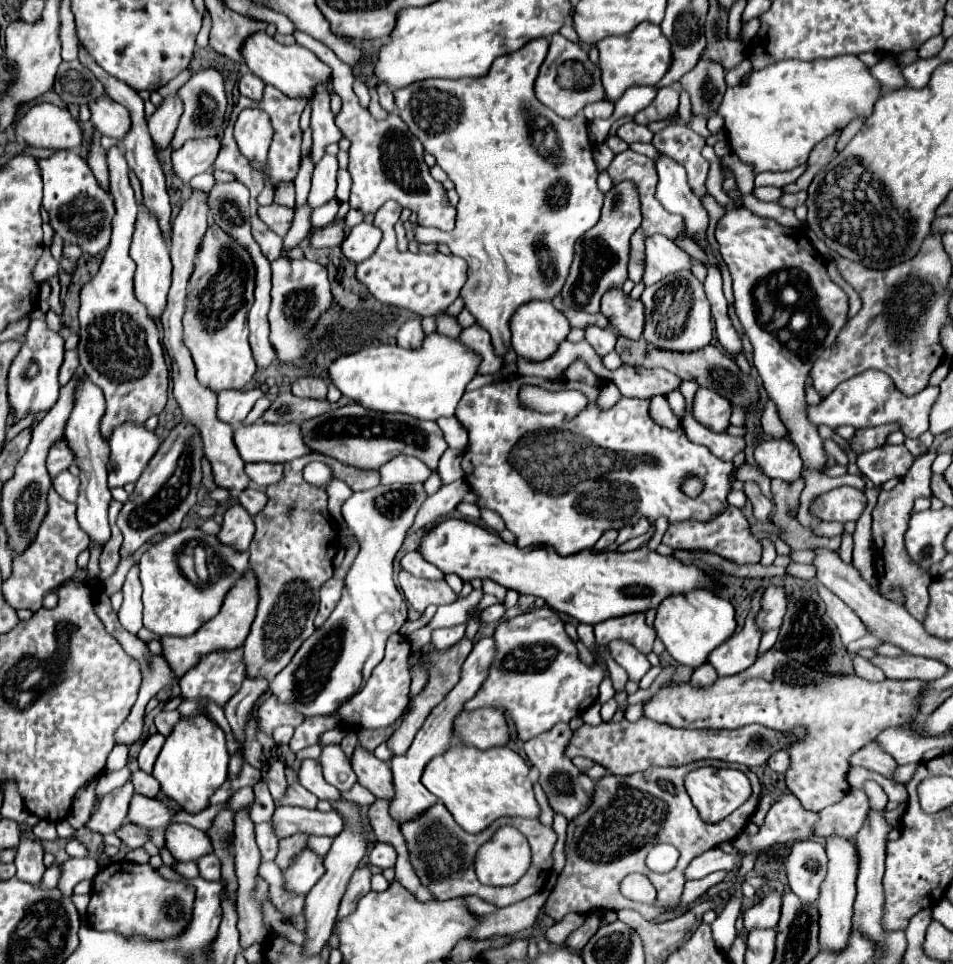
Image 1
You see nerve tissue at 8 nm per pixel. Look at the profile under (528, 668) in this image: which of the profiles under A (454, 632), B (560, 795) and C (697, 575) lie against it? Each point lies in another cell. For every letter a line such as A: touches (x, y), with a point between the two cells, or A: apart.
A: apart
B: touches (546, 731)
C: touches (552, 608)

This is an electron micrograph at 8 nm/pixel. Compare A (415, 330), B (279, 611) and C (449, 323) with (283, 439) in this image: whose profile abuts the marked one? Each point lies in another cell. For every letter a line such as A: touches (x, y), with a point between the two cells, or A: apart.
A: apart
B: touches (296, 458)
C: apart

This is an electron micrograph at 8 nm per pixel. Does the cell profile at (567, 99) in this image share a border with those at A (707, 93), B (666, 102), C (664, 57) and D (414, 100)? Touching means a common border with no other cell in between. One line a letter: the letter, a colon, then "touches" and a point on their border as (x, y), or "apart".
A: apart
B: apart
C: touches (602, 80)
D: touches (539, 99)

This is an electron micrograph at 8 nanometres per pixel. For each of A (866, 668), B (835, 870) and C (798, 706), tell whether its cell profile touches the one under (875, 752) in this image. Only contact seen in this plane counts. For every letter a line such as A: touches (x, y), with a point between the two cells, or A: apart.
A: apart
B: apart
C: touches (858, 750)

